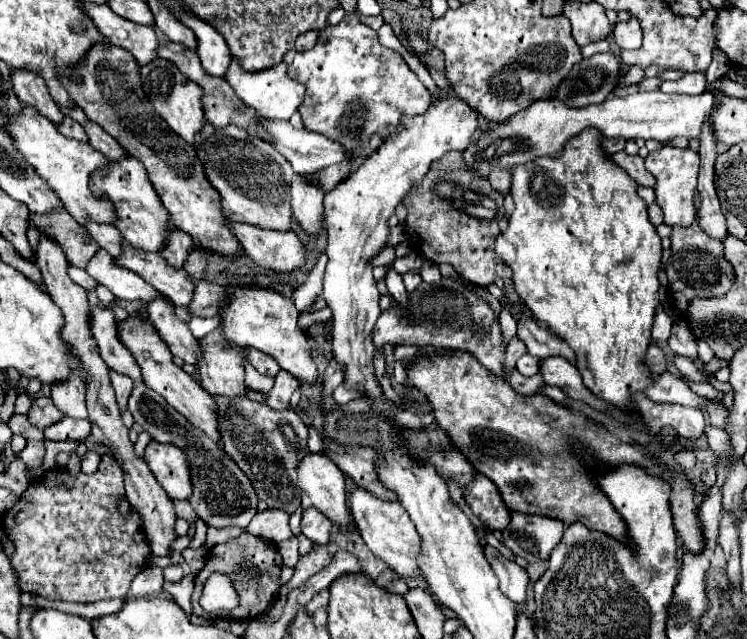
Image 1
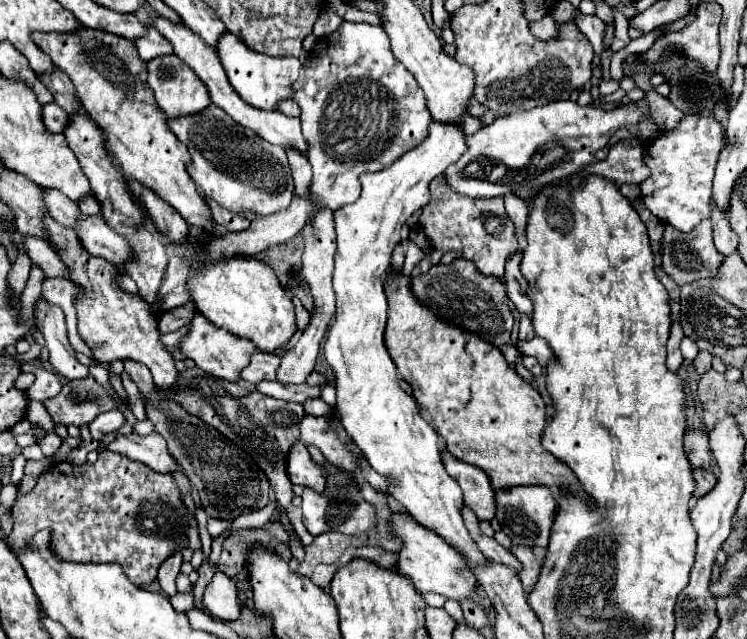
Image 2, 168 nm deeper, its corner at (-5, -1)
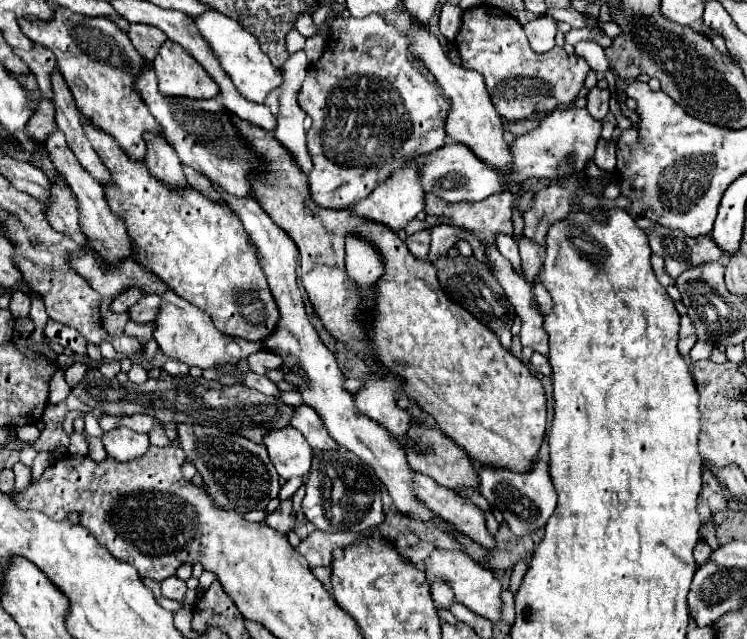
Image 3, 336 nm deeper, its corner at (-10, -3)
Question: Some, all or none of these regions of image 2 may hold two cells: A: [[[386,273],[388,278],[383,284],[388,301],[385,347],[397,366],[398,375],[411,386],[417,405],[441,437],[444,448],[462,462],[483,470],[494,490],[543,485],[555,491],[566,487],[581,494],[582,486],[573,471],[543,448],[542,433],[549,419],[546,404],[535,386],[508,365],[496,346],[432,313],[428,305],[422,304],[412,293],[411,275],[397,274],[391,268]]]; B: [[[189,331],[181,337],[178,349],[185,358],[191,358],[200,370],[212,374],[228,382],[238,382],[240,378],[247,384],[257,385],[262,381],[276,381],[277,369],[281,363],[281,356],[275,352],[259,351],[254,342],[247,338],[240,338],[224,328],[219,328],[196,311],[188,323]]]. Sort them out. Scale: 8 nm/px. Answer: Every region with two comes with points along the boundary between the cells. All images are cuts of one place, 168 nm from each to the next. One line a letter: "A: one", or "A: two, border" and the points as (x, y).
A: one
B: two, border (258, 351), (255, 351), (250, 356), (247, 364), (240, 371), (240, 377)

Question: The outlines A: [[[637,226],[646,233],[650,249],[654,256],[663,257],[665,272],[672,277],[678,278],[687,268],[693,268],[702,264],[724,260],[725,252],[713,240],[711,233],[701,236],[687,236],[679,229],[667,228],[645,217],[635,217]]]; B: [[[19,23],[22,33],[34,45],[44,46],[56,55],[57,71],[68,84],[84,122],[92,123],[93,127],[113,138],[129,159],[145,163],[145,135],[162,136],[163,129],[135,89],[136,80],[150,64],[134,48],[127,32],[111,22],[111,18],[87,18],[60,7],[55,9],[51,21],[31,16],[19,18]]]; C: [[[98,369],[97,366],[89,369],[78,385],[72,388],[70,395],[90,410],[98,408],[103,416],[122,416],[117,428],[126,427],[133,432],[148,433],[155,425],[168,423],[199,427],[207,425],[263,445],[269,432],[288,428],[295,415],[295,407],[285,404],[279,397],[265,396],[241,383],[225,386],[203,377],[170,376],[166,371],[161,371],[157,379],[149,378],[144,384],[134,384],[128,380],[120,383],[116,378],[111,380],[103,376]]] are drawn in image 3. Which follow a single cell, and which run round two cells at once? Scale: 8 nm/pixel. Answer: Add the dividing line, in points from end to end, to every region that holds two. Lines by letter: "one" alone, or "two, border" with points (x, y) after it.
A: one
B: one
C: two, border (122, 416), (132, 413), (143, 413), (157, 419), (161, 424)

